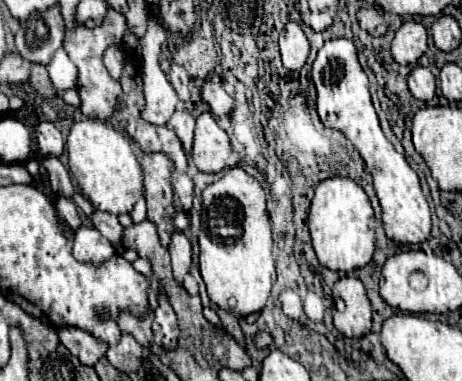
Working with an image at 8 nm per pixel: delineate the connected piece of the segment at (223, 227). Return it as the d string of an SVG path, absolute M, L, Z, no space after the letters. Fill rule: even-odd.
M232 167L224 173L222 179L218 179L216 183L212 183L204 189L202 199L204 199L204 203L202 203L202 231L198 235L198 241L200 241L200 271L204 277L206 289L208 289L208 297L218 307L232 311L234 315L240 315L240 317L258 313L266 305L266 301L270 297L272 283L276 281L264 189L242 167Z

